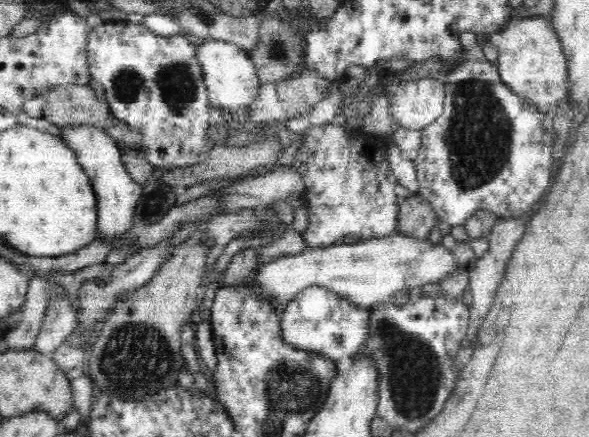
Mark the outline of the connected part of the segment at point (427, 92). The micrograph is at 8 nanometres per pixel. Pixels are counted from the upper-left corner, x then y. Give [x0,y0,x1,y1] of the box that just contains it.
[390,78,445,130]

